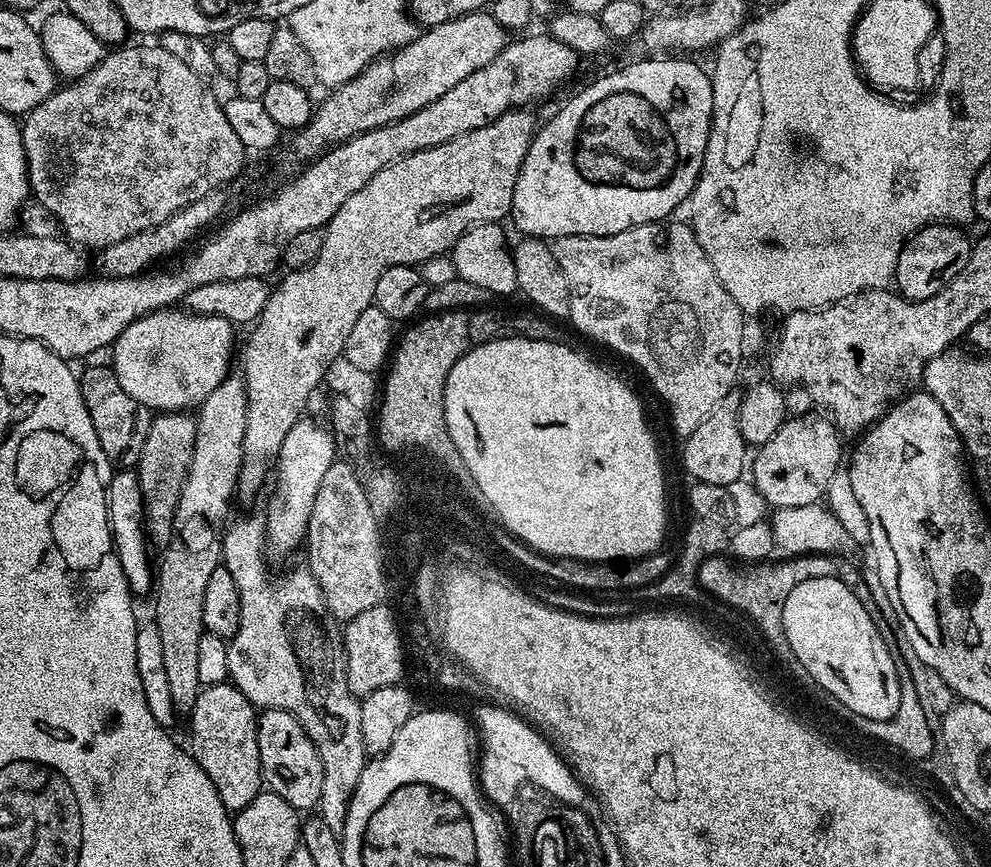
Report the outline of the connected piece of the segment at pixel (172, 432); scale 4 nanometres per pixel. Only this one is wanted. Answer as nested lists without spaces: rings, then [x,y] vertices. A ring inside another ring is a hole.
[[[187,411],[161,412],[152,417],[152,425],[134,471],[144,499],[144,530],[153,545],[163,546],[172,540],[172,519],[188,476],[195,437],[196,417]]]

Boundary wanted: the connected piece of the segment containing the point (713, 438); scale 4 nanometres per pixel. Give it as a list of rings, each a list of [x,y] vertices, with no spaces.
[[[739,391],[727,392],[722,398],[722,402],[718,402],[718,406],[714,406],[714,410],[710,410],[710,414],[706,414],[706,418],[702,418],[698,430],[694,430],[694,434],[690,434],[683,441],[684,468],[692,475],[693,481],[701,480],[732,486],[743,472],[745,475],[746,456],[744,460],[744,451],[746,451],[746,445],[742,432],[738,430],[740,397]]]

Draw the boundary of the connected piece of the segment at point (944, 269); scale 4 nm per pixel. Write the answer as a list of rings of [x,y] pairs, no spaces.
[[[947,222],[928,224],[920,228],[904,242],[904,248],[898,254],[896,274],[894,277],[895,291],[908,300],[925,300],[934,298],[938,290],[942,290],[966,266],[972,253],[973,241],[968,240],[963,227]]]

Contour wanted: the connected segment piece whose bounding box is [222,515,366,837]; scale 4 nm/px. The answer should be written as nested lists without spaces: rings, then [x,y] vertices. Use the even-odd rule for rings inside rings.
[[[244,516],[241,520],[235,520],[227,525],[222,541],[222,564],[230,570],[240,599],[240,628],[228,641],[228,680],[235,684],[239,692],[246,694],[248,701],[257,709],[281,708],[298,718],[310,742],[314,742],[318,758],[322,758],[322,798],[318,815],[336,836],[343,837],[348,807],[366,763],[360,700],[350,690],[346,678],[344,633],[338,621],[328,612],[322,590],[307,567],[300,566],[285,576],[271,576],[268,573],[264,565],[265,517]]]

